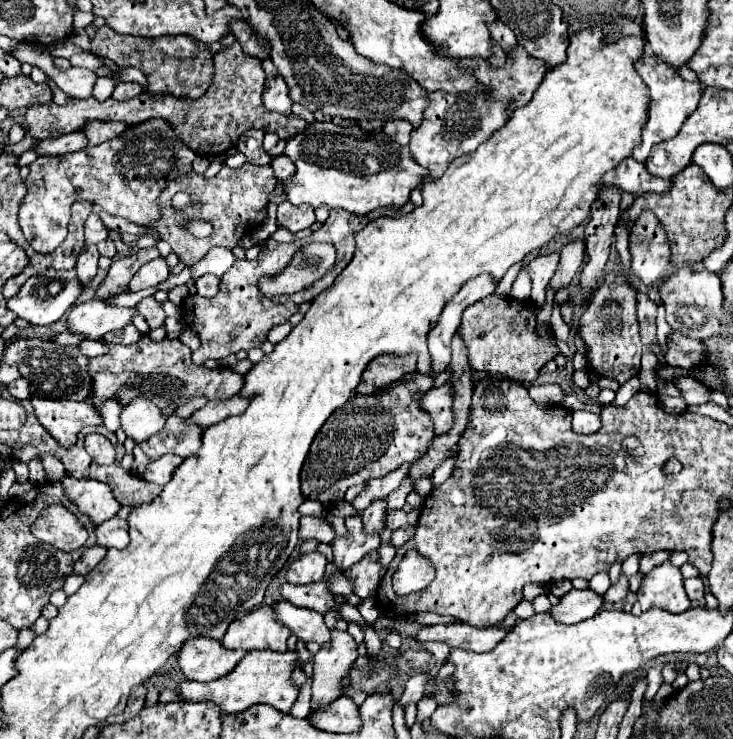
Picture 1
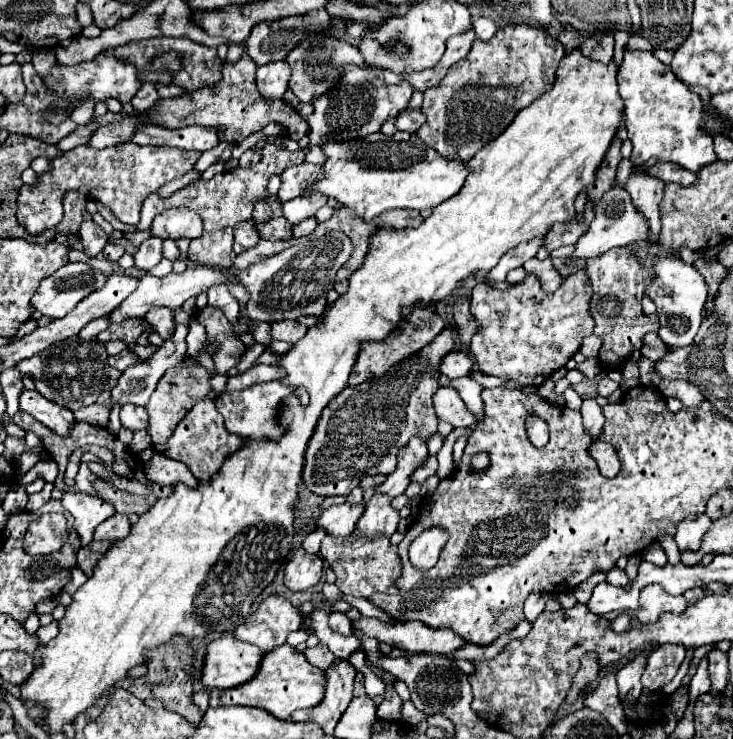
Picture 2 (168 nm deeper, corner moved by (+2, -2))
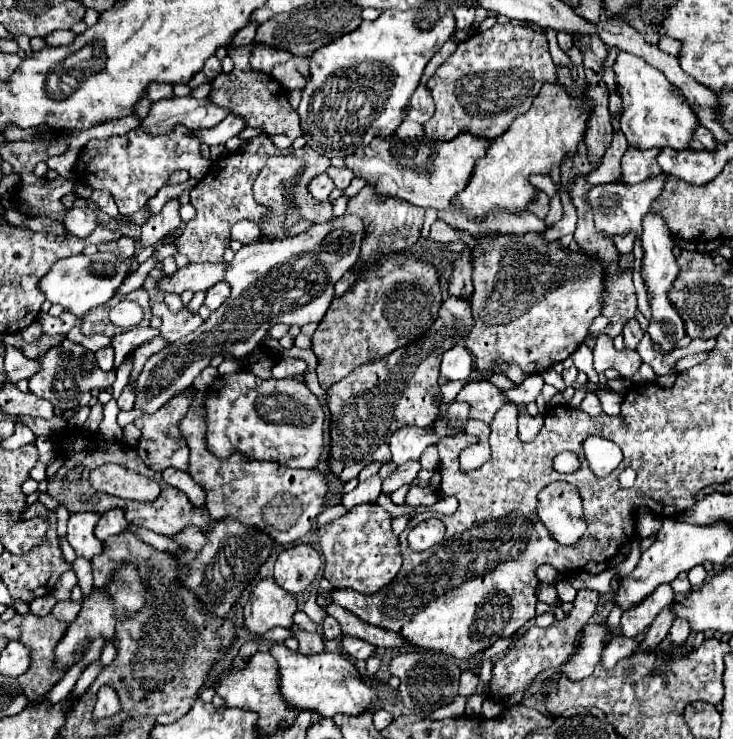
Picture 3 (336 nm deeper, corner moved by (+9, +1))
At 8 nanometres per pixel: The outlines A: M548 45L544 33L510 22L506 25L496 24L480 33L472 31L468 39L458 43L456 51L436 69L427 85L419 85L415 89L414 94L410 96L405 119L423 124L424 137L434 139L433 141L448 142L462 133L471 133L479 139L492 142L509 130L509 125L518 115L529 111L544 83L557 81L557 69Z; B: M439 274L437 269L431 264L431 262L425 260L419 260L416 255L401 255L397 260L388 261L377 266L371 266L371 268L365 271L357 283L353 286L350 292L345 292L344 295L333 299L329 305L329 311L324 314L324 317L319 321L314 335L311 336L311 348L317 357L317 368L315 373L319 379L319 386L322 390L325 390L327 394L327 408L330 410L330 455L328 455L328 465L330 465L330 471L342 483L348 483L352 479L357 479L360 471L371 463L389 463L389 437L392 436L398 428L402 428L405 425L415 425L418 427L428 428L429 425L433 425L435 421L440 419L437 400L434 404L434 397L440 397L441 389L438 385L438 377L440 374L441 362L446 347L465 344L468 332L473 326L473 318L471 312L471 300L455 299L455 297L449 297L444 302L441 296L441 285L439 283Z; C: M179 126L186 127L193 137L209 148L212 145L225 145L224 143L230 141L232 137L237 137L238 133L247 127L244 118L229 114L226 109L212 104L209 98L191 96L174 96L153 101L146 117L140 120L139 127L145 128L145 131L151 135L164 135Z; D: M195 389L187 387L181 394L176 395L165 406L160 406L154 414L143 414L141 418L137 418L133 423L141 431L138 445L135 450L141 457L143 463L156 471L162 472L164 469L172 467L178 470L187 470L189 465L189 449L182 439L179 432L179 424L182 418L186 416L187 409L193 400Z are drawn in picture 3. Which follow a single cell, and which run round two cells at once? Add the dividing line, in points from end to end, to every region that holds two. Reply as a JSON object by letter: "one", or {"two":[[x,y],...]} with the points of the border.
{"A":{"two":[[425,85],[433,100],[434,111],[433,115],[422,123]]},"B":{"two":[[443,302],[438,309],[438,315],[423,334],[382,358],[362,363],[325,390]]},"C":{"two":[[228,113],[213,126],[189,130]]},"D":"one"}

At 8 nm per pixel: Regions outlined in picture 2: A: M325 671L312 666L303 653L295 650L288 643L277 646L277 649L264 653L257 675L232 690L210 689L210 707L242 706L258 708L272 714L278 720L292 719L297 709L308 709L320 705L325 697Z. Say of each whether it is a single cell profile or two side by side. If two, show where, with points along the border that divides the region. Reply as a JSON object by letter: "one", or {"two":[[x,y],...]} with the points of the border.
{"A":"one"}

